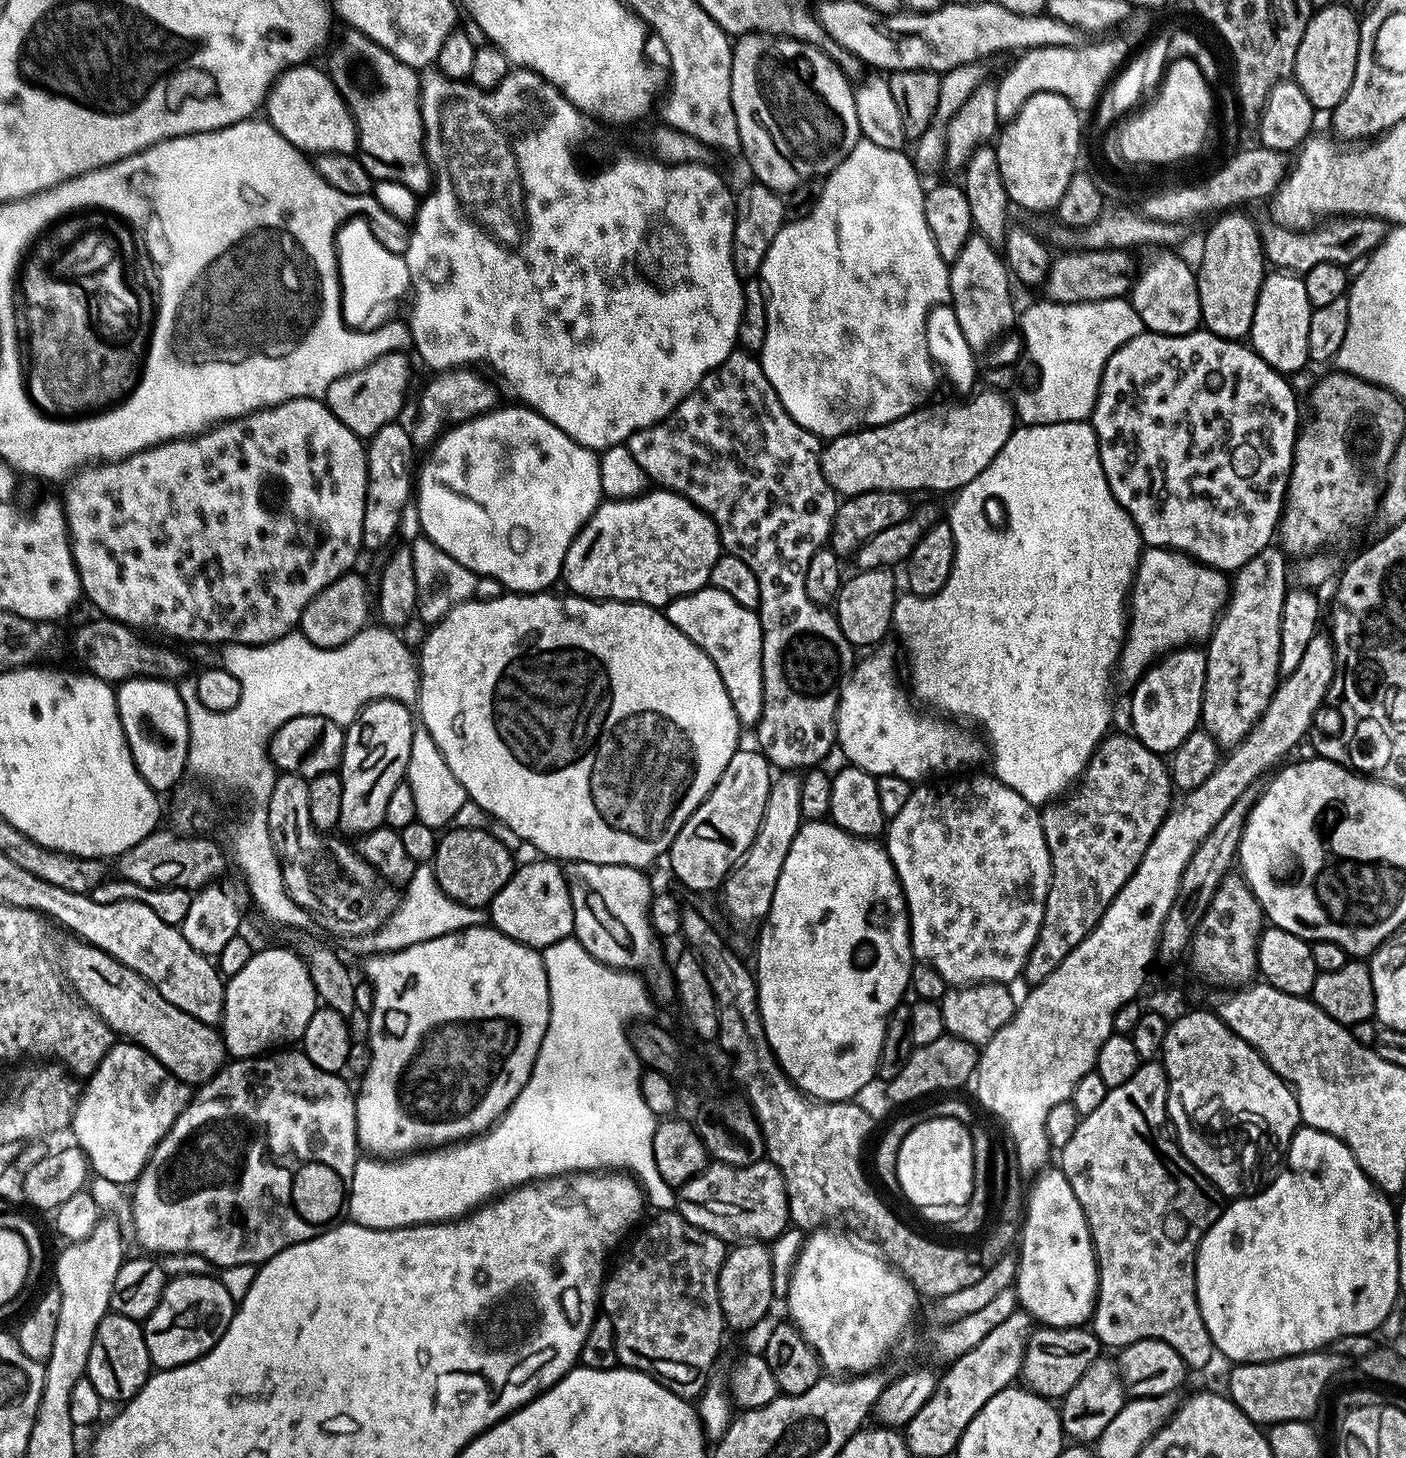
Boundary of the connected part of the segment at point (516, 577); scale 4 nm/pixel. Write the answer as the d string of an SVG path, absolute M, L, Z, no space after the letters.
M497 406L491 412L484 412L473 420L463 420L461 424L453 424L443 436L438 437L436 443L427 449L428 457L424 461L423 459L419 461L418 471L414 476L414 508L416 504L416 516L420 519L419 531L427 540L434 542L438 550L446 550L450 558L462 562L462 566L476 573L477 577L498 578L498 582L502 582L502 586L509 593L527 594L551 589L553 587L551 584L561 579L566 550L570 550L576 535L584 529L596 507L601 504L604 491L602 490L600 458L593 449L574 442L570 434L562 434L562 430L554 426L554 422L542 418L542 414L538 414L533 408L515 407Z

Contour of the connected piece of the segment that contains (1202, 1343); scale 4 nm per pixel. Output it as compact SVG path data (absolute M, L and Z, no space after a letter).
M1159 1059L1141 1063L1140 1068L1134 1070L1134 1075L1126 1082L1122 1082L1122 1086L1108 1089L1106 1098L1102 1098L1102 1103L1095 1108L1094 1114L1083 1116L1078 1130L1074 1130L1073 1136L1070 1137L1070 1142L1066 1142L1066 1146L1059 1148L1058 1156L1060 1156L1059 1170L1062 1174L1066 1174L1066 1182L1070 1182L1074 1195L1082 1206L1082 1214L1086 1214L1090 1238L1096 1251L1096 1269L1100 1275L1100 1281L1096 1287L1096 1309L1092 1311L1090 1330L1100 1339L1105 1349L1119 1350L1139 1340L1161 1340L1166 1342L1166 1346L1174 1346L1174 1350L1178 1350L1178 1354L1184 1359L1189 1369L1206 1367L1211 1362L1212 1356L1214 1357L1214 1349L1210 1330L1206 1330L1206 1322L1202 1322L1202 1314L1198 1310L1196 1252L1200 1248L1201 1238L1206 1234L1206 1230L1210 1230L1210 1226L1214 1226L1221 1212L1225 1211L1226 1204L1217 1188L1184 1157L1184 1151L1181 1150L1170 1131L1168 1079L1163 1063Z

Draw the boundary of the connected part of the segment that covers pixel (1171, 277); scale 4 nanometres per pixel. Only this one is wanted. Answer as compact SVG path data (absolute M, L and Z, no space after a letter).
M1156 250L1145 264L1141 263L1135 277L1130 299L1138 318L1142 318L1145 329L1158 334L1181 336L1197 331L1201 327L1202 302L1198 302L1196 268L1188 265L1172 250Z

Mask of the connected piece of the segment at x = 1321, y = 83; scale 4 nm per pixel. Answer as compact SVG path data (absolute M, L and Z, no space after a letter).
M1334 2L1325 8L1313 11L1308 20L1306 34L1298 42L1298 58L1294 69L1297 86L1310 98L1313 109L1331 110L1346 98L1350 82L1358 66L1358 46L1360 45L1360 20L1346 5Z

